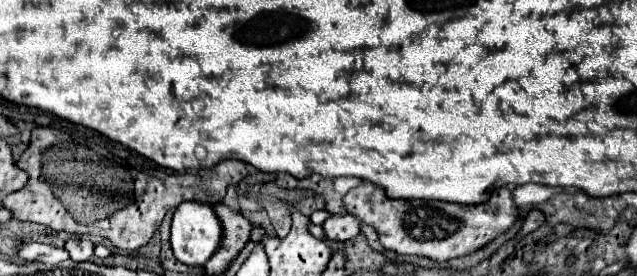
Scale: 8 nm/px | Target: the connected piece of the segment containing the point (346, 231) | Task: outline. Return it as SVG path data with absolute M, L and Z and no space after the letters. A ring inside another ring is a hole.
M349 213L331 215L323 223L323 229L325 229L329 239L343 243L343 241L349 241L349 239L355 239L361 233L361 221L355 215L349 215Z

